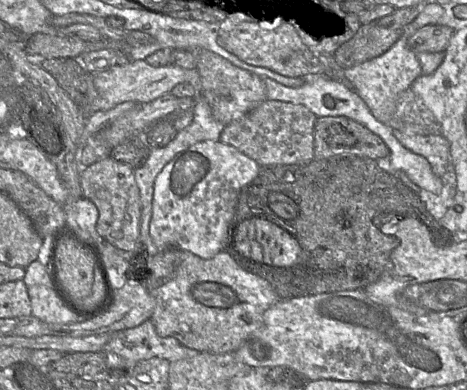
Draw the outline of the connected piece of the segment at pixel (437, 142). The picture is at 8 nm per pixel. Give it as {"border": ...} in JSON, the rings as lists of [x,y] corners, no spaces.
{"border":[[[393,129],[393,134],[406,148],[424,156],[435,175],[444,175],[450,163],[450,144],[441,133],[404,133]]]}

